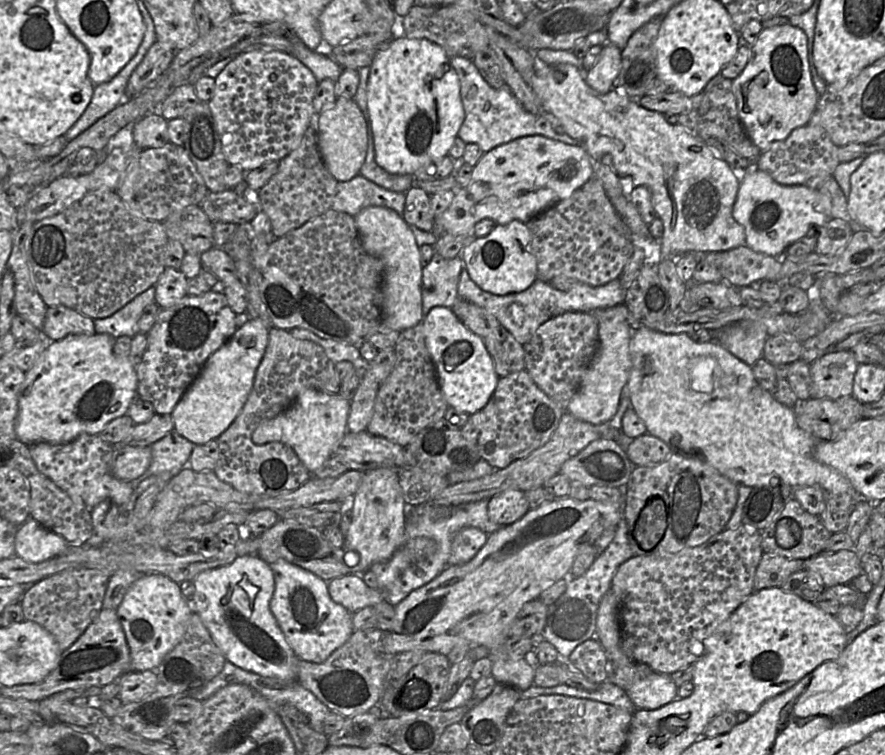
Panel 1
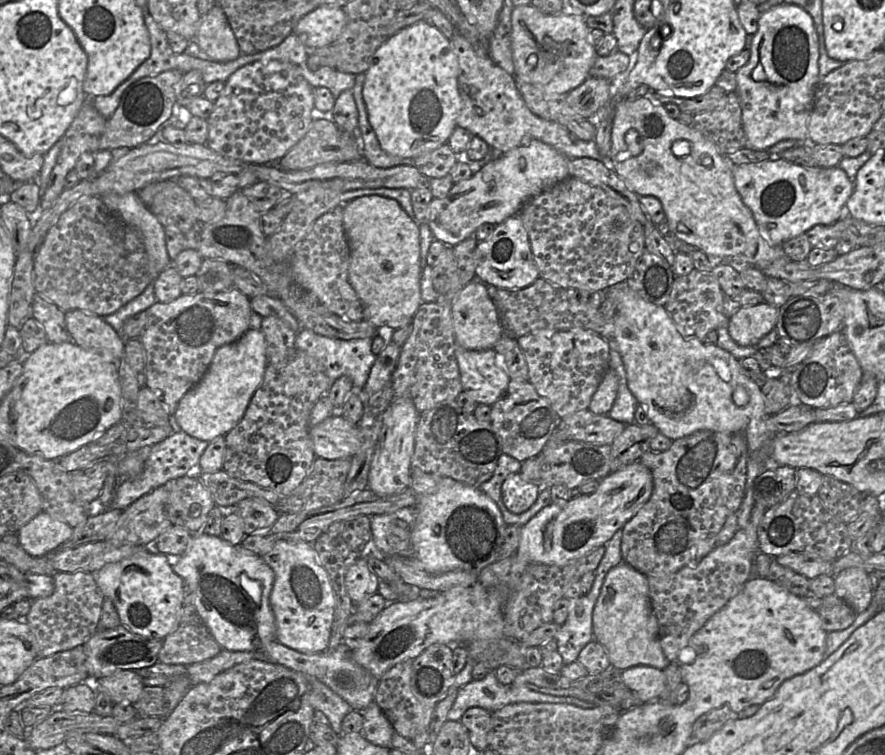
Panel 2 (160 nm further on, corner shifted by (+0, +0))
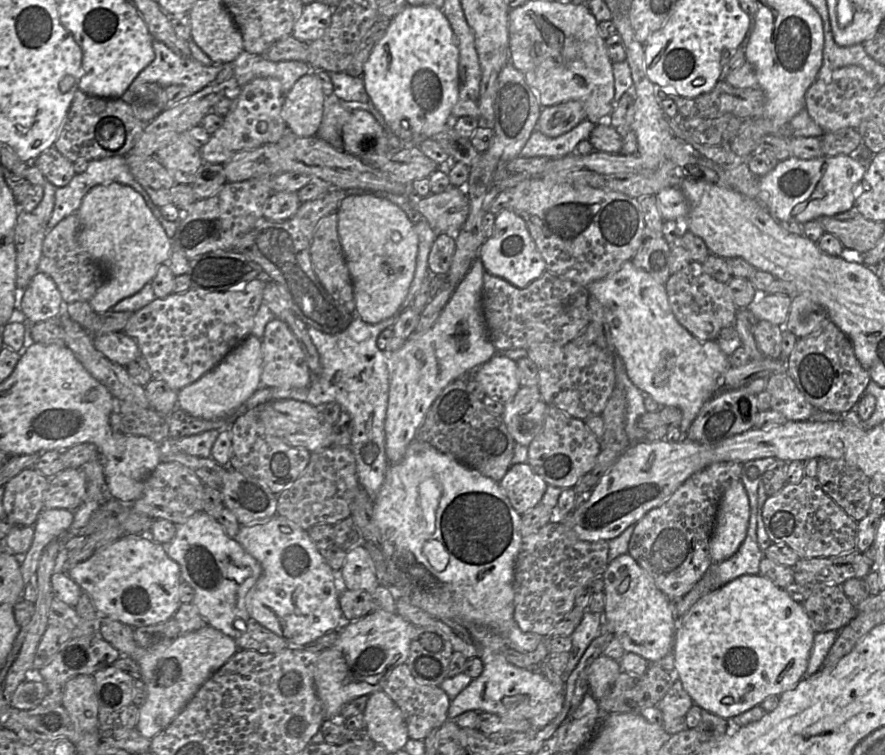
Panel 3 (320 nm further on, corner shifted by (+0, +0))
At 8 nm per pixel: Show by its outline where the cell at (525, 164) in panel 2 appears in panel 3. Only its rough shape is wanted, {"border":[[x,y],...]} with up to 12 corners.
{"border":[[464,188],[408,199],[437,235],[456,240],[470,211]]}

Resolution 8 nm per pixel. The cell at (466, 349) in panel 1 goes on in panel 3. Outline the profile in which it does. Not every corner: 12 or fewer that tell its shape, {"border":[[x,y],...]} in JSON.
{"border":[[494,355],[473,379],[502,403],[521,387],[516,362]]}

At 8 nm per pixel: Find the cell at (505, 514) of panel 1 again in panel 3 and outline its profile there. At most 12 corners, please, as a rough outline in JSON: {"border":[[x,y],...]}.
{"border":[[528,463],[511,464],[499,486],[522,515],[548,485]]}

